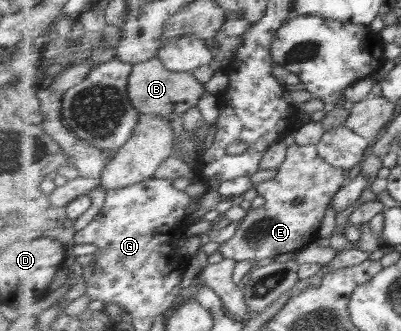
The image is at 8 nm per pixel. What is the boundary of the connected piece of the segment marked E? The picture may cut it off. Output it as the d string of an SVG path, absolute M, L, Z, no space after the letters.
M296 143L289 149L286 161L278 169L278 175L274 179L256 186L250 176L222 182L219 193L223 198L240 196L256 189L266 199L266 204L250 210L239 223L235 236L223 243L218 251L224 258L236 262L256 263L263 259L274 259L284 253L298 253L311 246L321 235L320 229L335 196L353 180L356 172L328 163L319 154L317 145Z

